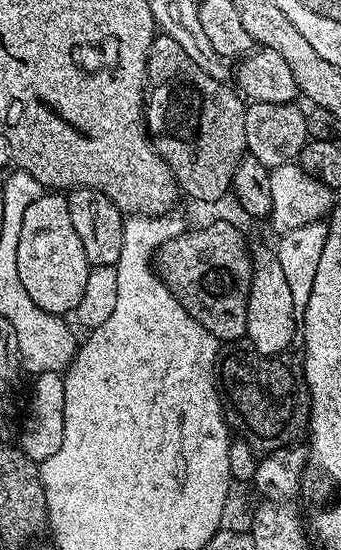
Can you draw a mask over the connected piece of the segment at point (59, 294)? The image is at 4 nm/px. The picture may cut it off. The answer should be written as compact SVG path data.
M60 193L38 197L38 201L26 209L22 233L18 237L18 275L30 297L34 297L34 303L40 309L46 309L46 313L61 317L75 312L78 301L82 301L82 289L86 289L89 270L82 241L78 241L74 221L70 221L67 198Z

